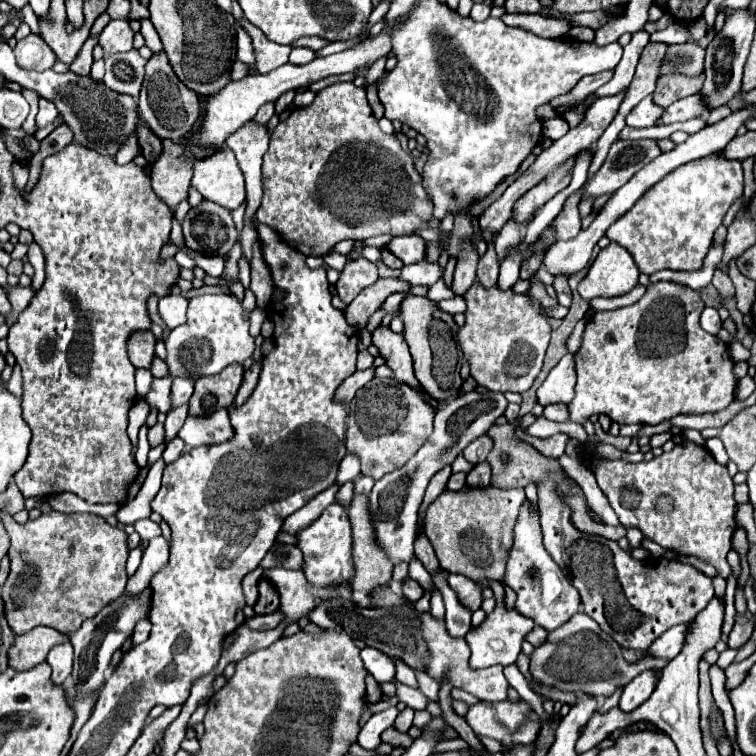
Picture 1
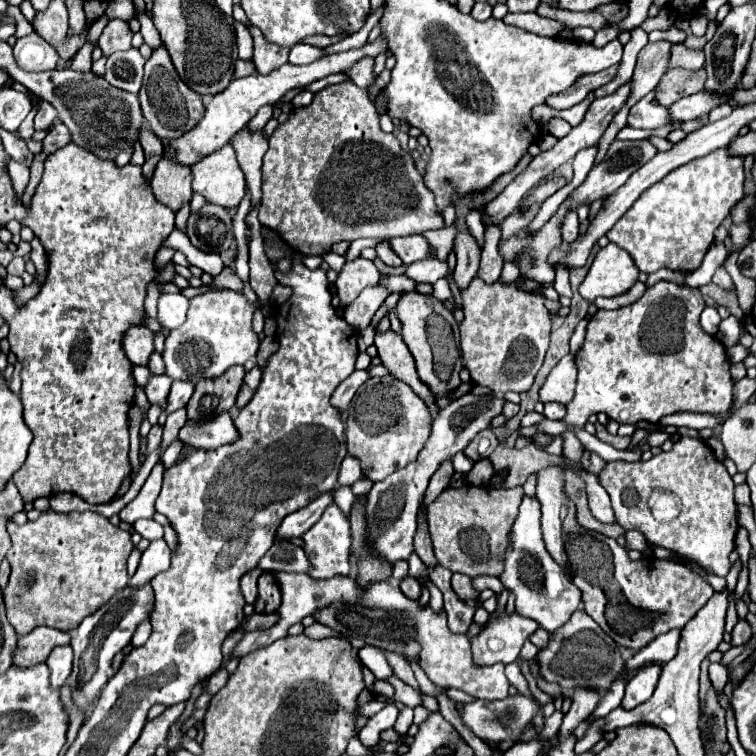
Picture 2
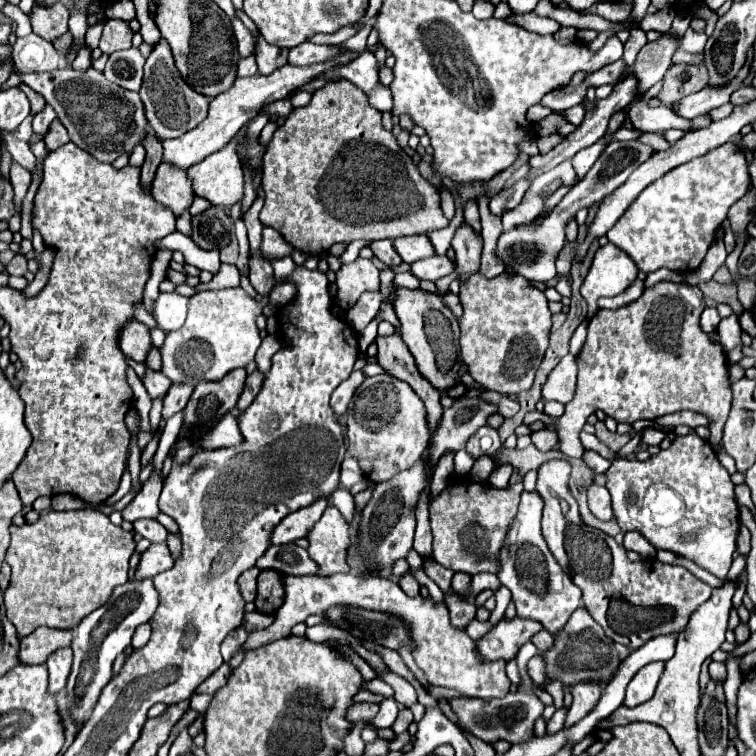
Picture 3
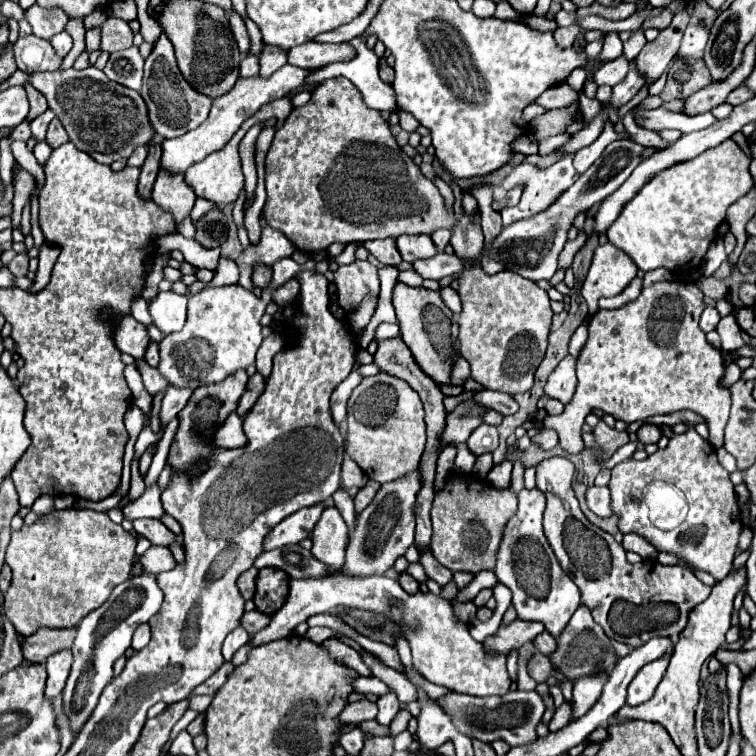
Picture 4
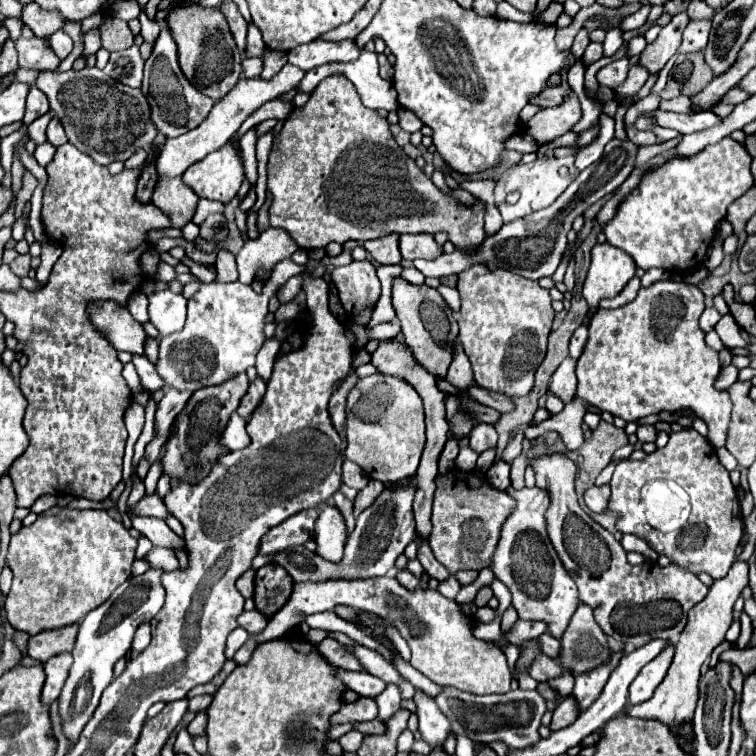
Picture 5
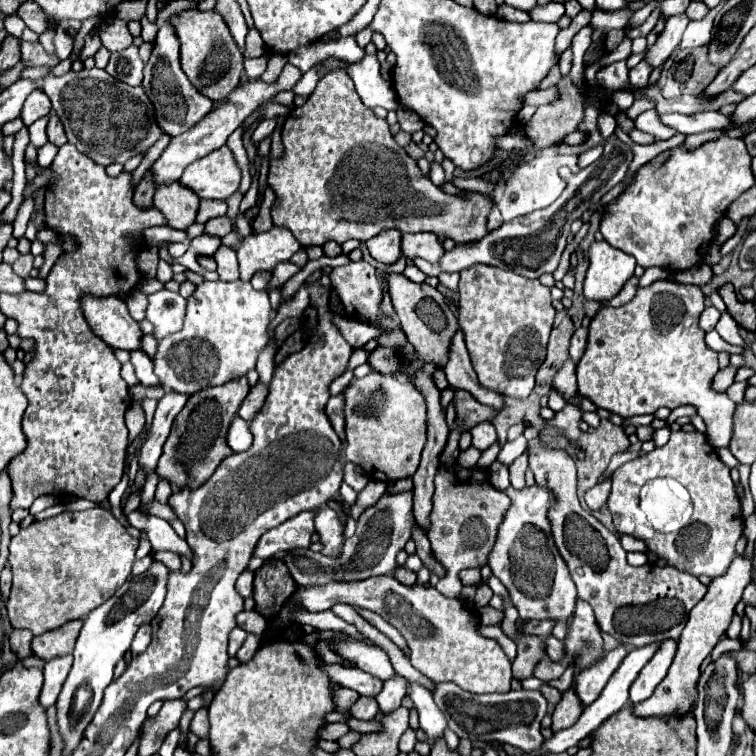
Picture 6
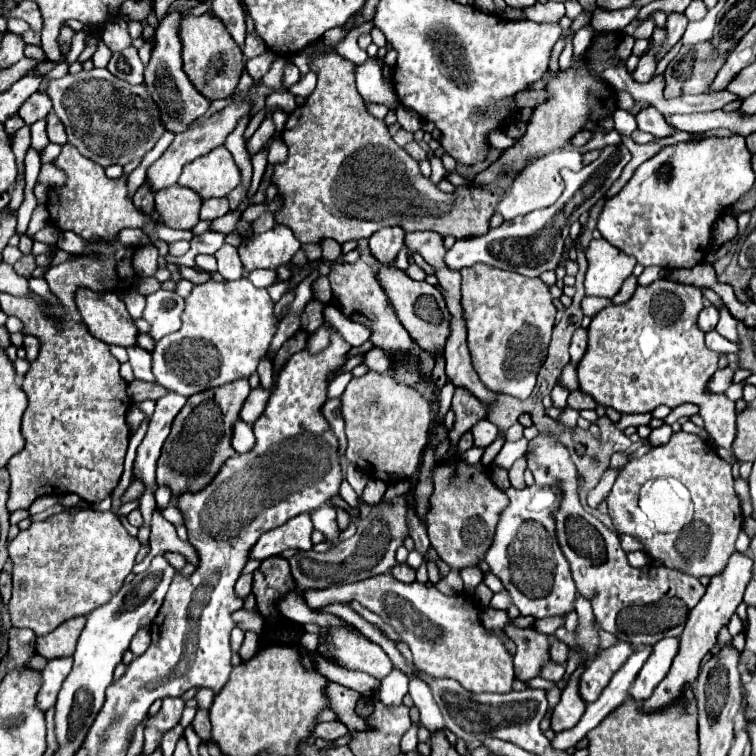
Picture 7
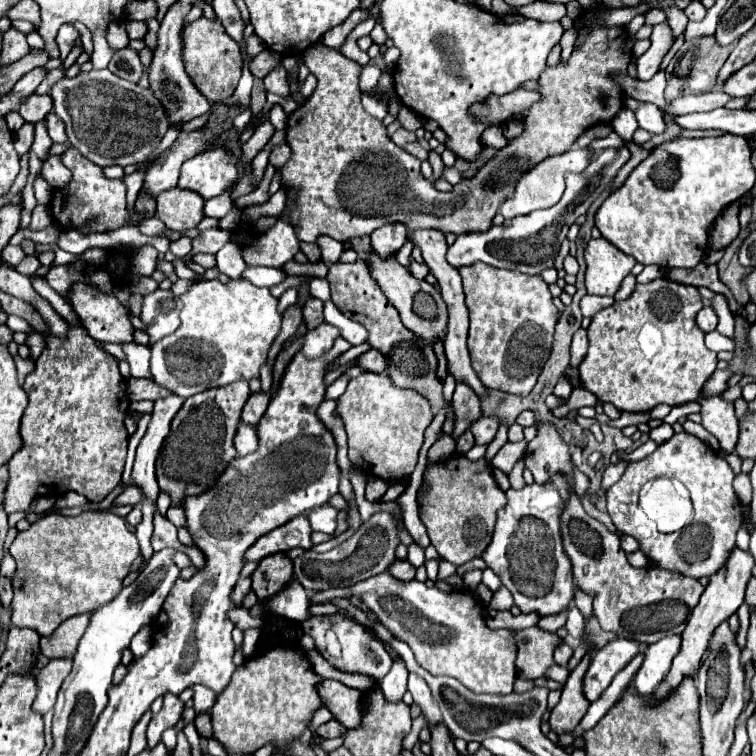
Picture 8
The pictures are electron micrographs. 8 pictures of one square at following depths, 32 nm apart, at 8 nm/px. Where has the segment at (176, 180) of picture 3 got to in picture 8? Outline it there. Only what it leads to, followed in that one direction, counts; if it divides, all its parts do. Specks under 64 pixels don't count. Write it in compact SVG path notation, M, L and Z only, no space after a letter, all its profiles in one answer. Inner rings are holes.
M170 188L156 198L156 216L172 230L190 230L200 224L204 198L196 192Z

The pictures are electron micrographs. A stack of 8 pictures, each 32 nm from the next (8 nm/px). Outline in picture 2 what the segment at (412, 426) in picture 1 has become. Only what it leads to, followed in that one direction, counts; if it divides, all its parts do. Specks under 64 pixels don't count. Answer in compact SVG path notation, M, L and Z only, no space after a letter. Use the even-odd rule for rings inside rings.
M374 376L366 382L366 386L368 384L382 384L382 392L364 396L358 394L358 398L352 402L346 418L346 446L348 454L360 460L362 474L376 482L416 460L432 432L432 414L428 412L424 400L420 400L420 396L416 396L408 384L396 380L394 376Z

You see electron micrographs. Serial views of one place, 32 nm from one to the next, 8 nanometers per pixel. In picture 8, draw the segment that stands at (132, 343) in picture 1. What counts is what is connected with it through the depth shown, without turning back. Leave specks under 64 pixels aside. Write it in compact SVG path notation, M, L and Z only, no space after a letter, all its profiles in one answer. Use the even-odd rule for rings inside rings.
M76 284L70 290L70 302L92 338L114 344L128 344L134 340L134 326L128 320L128 310L114 294Z

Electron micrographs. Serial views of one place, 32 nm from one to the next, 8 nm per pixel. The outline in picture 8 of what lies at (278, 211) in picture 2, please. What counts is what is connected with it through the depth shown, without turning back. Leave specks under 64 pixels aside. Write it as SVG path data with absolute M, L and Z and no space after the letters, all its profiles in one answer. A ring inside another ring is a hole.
M586 12L584 28L590 30L584 46L576 48L566 64L558 64L556 68L546 66L546 70L538 78L538 92L542 94L542 100L530 106L530 114L524 120L524 134L510 140L510 144L498 150L498 154L474 178L462 180L454 186L452 192L438 192L434 184L422 176L420 162L416 162L412 154L398 148L390 140L386 126L380 120L364 112L358 90L360 64L344 58L338 50L328 48L322 42L314 44L314 48L308 48L304 52L304 60L310 72L318 78L318 86L312 92L312 96L288 116L286 144L290 146L292 156L278 170L280 182L286 188L286 192L296 190L294 206L290 208L290 224L294 226L298 240L316 242L318 236L330 236L338 242L346 242L350 238L370 236L376 228L394 222L402 222L408 230L434 228L442 234L452 232L456 236L464 232L486 232L492 226L492 218L498 212L498 206L514 192L516 180L528 168L552 154L562 154L570 150L570 146L584 130L588 130L594 124L610 122L616 116L616 112L624 108L622 88L608 76L608 72L626 72L628 68L632 56L622 52L622 46L628 38L626 30L596 26L594 12Z

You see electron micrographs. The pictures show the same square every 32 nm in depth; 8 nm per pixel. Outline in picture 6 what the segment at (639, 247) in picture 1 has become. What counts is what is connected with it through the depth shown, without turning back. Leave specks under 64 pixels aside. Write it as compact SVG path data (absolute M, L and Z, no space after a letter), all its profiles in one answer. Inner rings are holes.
M728 136L692 152L680 146L668 150L638 170L634 184L610 206L608 216L600 224L600 232L608 244L634 256L642 268L694 268L704 262L714 238L714 226L726 216L728 206L754 186L750 160L752 156L744 140Z

